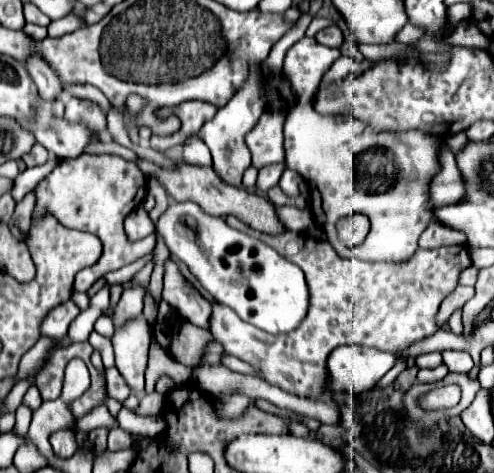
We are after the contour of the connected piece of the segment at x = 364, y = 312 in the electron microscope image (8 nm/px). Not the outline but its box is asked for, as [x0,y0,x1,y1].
[210,217,470,397]

